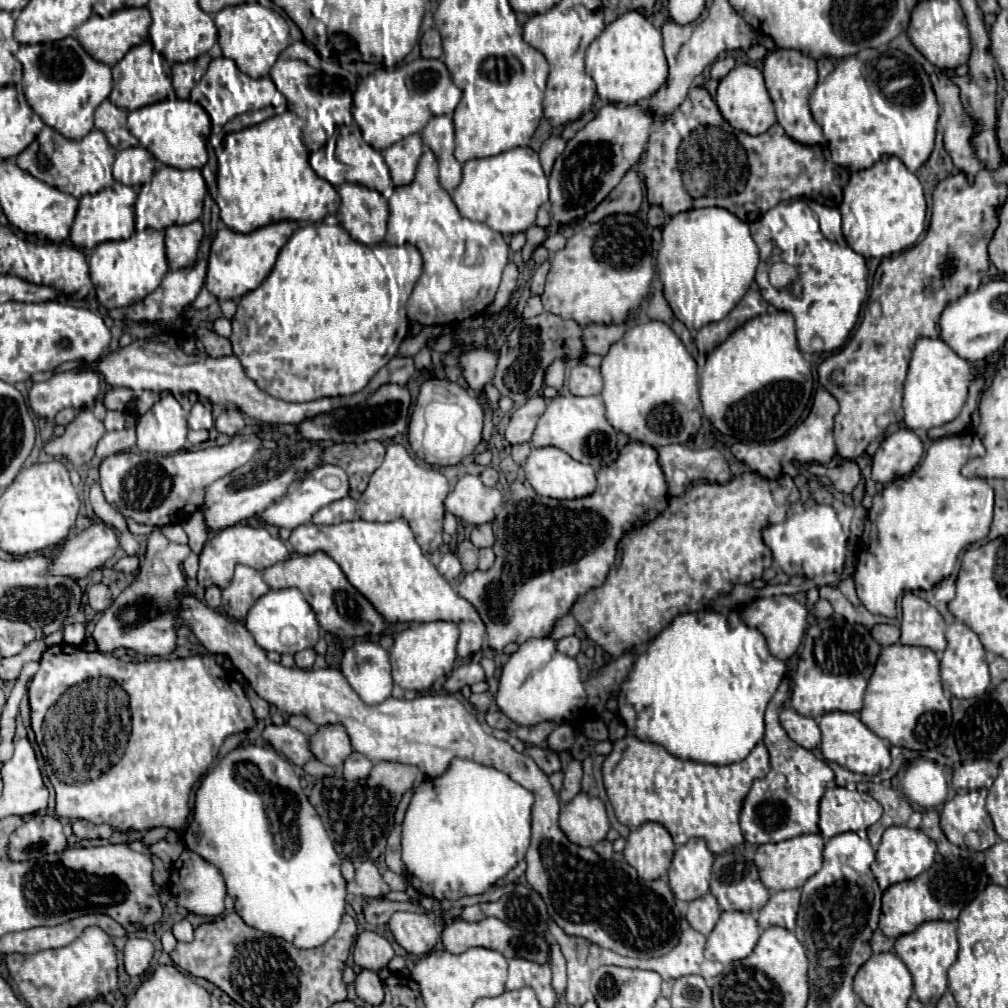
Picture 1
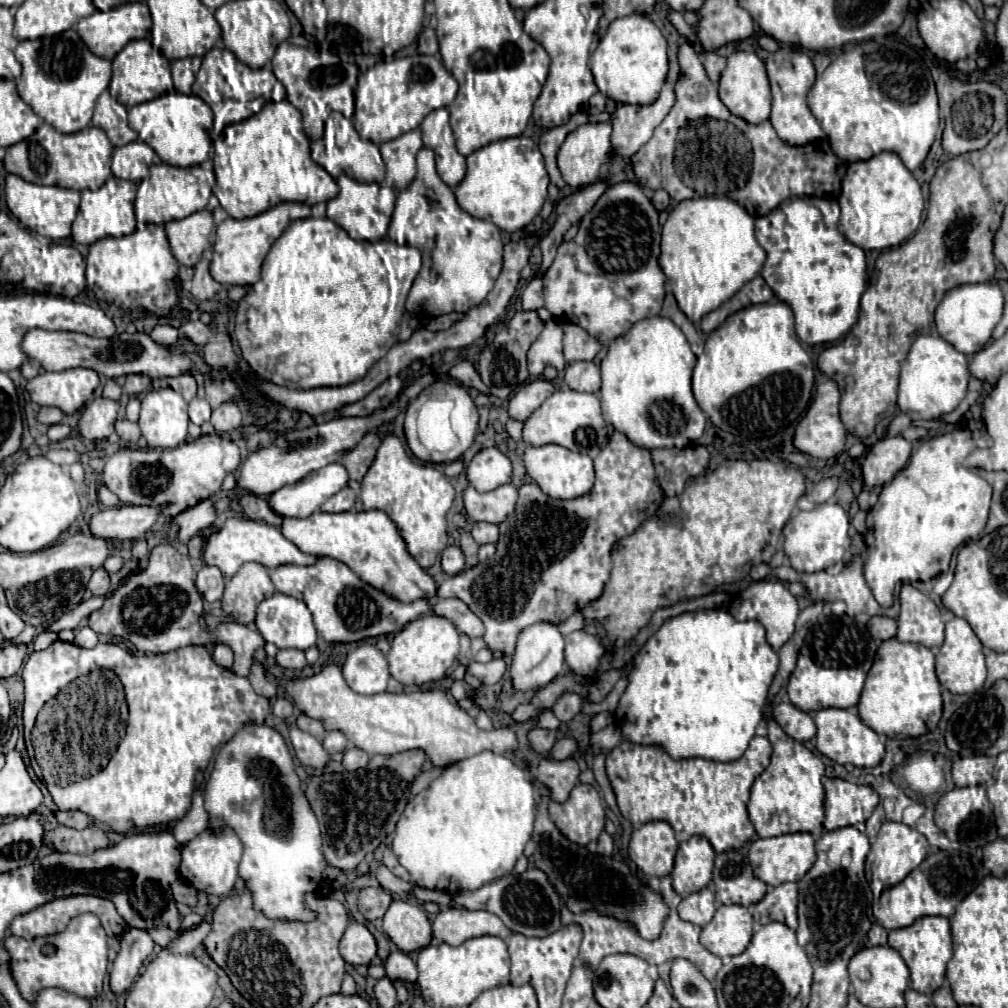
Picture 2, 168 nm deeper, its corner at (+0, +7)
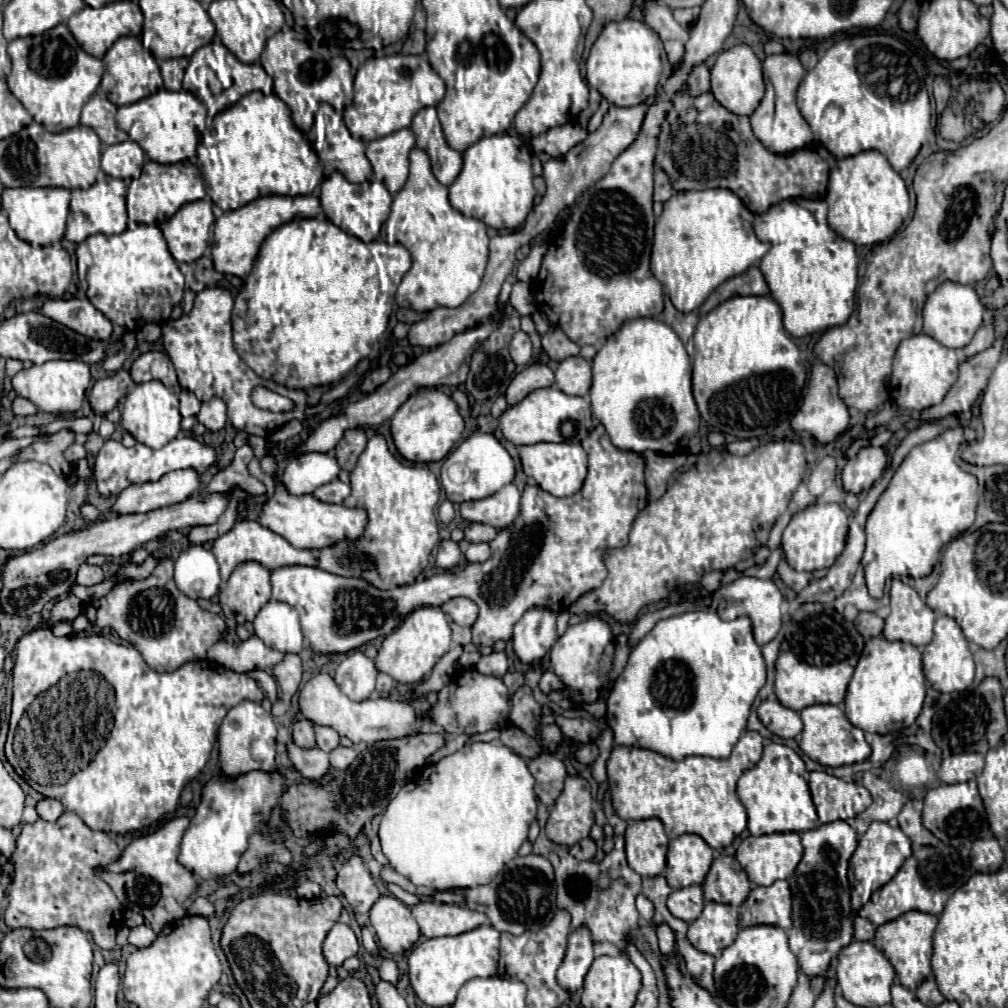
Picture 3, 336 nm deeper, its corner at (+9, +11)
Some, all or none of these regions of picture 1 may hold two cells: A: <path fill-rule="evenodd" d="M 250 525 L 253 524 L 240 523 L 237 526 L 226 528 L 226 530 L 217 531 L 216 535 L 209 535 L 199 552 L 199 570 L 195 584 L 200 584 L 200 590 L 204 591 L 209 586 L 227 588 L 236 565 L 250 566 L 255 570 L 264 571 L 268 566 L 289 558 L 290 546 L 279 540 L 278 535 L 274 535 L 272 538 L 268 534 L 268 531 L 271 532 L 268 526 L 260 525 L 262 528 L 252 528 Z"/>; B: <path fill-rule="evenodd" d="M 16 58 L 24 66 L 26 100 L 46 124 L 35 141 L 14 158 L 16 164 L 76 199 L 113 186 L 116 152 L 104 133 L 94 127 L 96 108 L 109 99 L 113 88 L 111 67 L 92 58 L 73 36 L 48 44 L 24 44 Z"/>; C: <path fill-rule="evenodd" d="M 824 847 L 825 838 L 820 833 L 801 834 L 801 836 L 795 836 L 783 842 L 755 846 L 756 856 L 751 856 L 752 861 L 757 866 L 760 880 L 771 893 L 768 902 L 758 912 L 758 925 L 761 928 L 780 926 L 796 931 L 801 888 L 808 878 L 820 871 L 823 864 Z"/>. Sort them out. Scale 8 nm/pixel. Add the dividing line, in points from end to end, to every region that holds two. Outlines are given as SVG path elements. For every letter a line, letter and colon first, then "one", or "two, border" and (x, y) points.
A: one
B: two, border (46, 126), (49, 125), (71, 139), (80, 139), (94, 129)
C: two, border (800, 889), (789, 888), (771, 893)

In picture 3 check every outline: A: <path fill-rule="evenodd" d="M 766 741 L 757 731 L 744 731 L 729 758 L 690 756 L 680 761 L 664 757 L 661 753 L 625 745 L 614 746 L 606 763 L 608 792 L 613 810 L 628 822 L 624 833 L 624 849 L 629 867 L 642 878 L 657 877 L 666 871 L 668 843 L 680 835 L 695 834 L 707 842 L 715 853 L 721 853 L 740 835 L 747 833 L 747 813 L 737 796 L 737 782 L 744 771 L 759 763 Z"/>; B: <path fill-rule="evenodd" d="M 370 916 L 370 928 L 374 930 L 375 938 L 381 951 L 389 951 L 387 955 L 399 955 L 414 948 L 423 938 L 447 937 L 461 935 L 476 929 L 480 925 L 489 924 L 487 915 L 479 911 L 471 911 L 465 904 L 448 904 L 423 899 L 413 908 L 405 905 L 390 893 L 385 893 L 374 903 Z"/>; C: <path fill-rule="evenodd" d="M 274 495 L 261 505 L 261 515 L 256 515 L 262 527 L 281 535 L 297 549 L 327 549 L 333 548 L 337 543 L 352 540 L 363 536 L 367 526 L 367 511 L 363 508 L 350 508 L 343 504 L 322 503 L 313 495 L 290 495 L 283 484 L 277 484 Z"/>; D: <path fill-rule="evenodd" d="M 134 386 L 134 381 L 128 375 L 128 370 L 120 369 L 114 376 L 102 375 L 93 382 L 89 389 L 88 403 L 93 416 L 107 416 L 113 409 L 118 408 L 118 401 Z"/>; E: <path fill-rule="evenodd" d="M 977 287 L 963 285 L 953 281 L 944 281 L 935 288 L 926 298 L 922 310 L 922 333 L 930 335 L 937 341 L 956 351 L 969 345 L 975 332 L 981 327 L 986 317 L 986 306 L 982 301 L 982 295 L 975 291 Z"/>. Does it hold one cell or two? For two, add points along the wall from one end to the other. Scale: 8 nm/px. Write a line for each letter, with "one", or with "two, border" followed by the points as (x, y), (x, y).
A: two, border (628, 822), (634, 819), (655, 817), (662, 823), (663, 830), (669, 840)
B: two, border (411, 908), (410, 913), (423, 937)
C: one
D: one
E: one

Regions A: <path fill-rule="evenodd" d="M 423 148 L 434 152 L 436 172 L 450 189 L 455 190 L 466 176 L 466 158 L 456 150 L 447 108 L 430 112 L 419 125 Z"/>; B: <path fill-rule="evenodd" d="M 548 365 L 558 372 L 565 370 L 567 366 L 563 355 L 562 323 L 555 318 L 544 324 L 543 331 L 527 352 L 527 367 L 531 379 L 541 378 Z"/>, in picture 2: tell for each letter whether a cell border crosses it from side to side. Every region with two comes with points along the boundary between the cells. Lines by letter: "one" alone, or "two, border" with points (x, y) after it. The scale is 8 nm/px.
A: one
B: one

